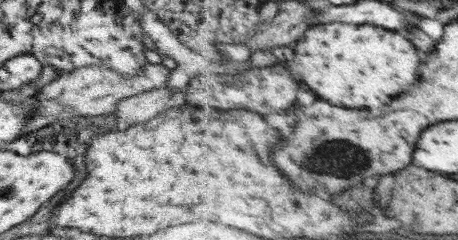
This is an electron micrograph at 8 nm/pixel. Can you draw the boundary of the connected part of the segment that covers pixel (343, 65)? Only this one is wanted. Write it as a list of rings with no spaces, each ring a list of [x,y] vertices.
[[[320,24],[310,28],[308,34],[304,34],[296,48],[296,64],[302,74],[302,80],[326,102],[338,104],[342,108],[382,108],[388,104],[394,96],[406,92],[412,88],[412,84],[420,78],[420,66],[422,58],[418,56],[414,44],[400,36],[398,32],[386,30],[386,28],[376,28],[370,24]]]

